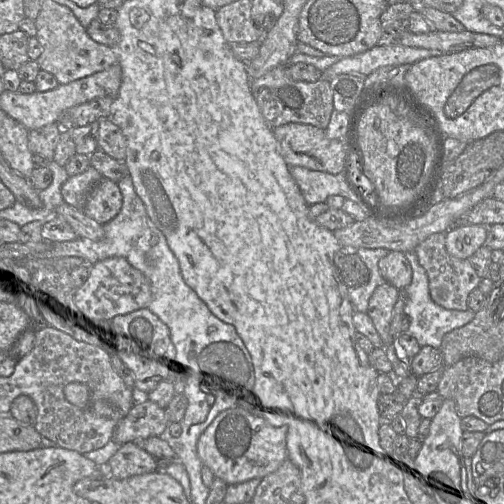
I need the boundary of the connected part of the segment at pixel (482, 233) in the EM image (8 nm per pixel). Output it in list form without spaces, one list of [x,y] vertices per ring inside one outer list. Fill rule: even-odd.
[[[481,224],[452,226],[445,237],[448,253],[456,258],[470,258],[485,244],[488,227]]]

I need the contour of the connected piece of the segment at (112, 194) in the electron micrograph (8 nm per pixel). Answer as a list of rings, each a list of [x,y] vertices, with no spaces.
[[[102,178],[90,191],[82,208],[83,212],[101,225],[114,219],[122,207],[122,195],[118,185]]]

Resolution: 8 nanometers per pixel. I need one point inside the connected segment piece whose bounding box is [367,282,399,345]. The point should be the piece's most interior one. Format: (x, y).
(381, 304)

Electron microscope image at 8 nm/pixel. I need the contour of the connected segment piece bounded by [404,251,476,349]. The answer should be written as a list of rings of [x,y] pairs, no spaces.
[[[415,251],[406,252],[405,255],[412,267],[412,281],[404,288],[407,295],[404,315],[410,317],[408,332],[417,339],[421,347],[432,346],[440,349],[444,335],[471,322],[476,312],[471,309],[446,309],[436,304],[430,296],[427,273],[420,264],[420,260]]]

